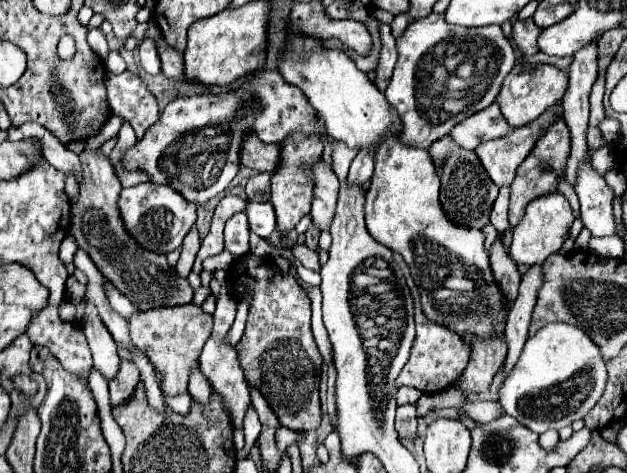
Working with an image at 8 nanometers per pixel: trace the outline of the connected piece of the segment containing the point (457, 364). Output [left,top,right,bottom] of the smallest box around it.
[394,254,470,394]

